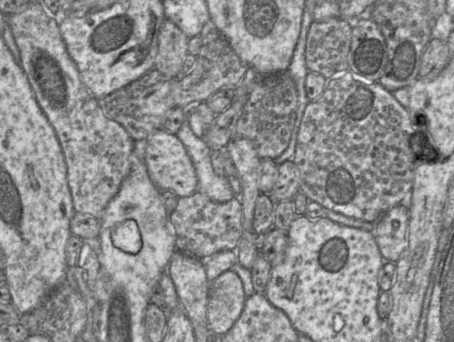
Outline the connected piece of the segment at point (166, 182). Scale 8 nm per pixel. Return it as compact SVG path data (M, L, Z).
M160 128L154 131L145 143L137 143L142 148L142 158L151 181L161 191L169 190L179 198L189 197L198 191L198 178L193 162L177 135Z

